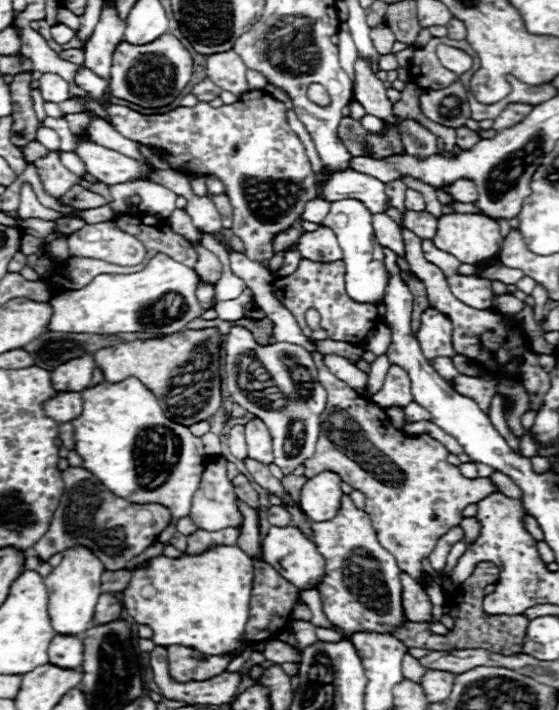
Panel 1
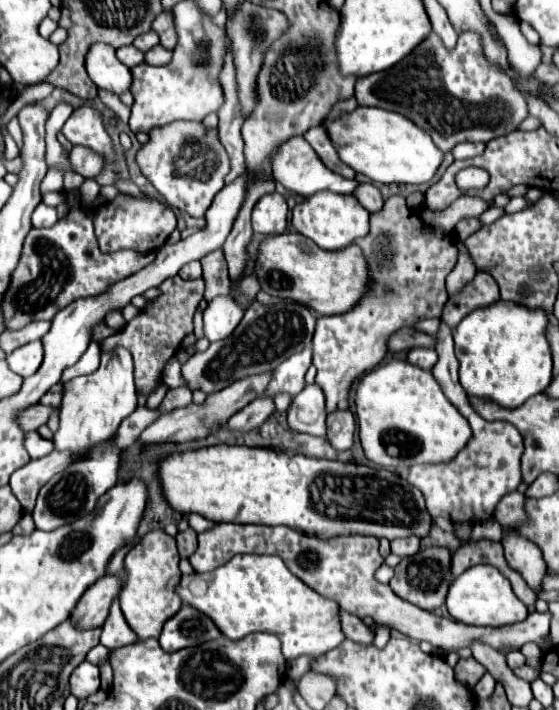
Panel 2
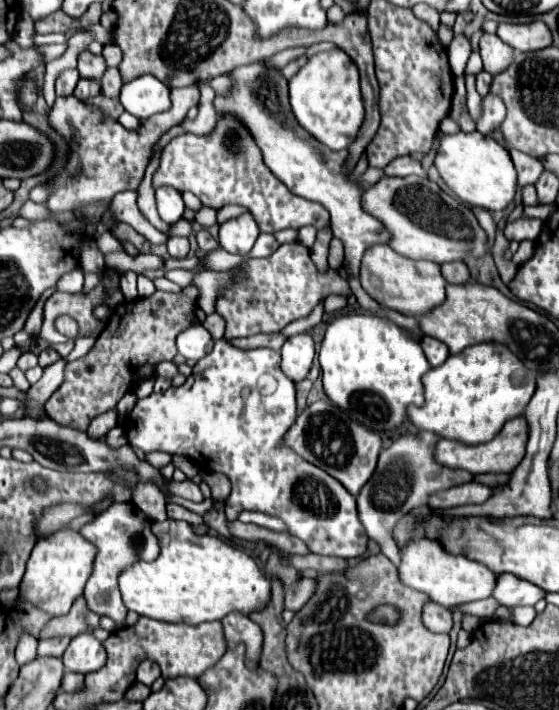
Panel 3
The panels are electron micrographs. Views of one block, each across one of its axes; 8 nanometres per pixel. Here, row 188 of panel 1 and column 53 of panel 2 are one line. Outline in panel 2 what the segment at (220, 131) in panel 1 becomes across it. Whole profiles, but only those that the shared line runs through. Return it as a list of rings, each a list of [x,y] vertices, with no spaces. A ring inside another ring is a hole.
[[[82,208],[68,212],[52,228],[32,228],[26,236],[20,264],[2,302],[6,328],[18,330],[34,320],[52,320],[56,312],[76,298],[102,294],[110,284],[148,266],[152,258],[154,254],[136,254],[132,250],[114,254],[100,252],[92,216]]]

